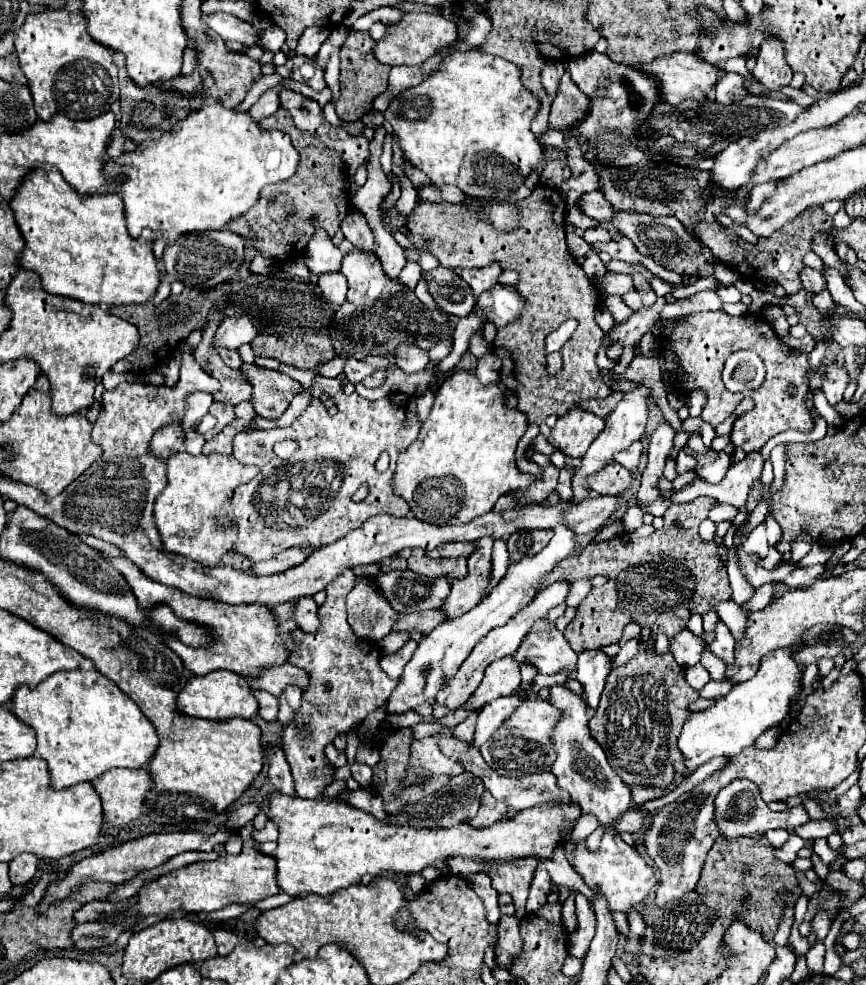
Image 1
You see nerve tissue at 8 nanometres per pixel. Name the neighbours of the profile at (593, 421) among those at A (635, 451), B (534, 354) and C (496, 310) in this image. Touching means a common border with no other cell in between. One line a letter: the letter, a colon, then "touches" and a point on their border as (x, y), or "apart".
A: apart
B: touches (568, 409)
C: apart

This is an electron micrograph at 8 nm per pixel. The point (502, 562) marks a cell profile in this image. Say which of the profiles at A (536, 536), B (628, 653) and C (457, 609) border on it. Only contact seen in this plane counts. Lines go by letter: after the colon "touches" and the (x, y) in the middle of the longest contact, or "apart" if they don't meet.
A: touches (508, 551)
B: apart
C: touches (492, 569)

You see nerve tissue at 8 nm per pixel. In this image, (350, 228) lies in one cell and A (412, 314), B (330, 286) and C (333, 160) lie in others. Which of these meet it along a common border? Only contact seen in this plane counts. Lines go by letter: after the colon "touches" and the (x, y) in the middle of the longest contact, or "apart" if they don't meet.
A: touches (364, 249)
B: apart
C: touches (344, 217)

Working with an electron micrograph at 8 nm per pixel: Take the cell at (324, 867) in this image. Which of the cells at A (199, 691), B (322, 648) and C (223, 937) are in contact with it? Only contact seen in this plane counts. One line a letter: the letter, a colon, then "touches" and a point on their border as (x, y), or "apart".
A: apart
B: touches (310, 798)
C: apart

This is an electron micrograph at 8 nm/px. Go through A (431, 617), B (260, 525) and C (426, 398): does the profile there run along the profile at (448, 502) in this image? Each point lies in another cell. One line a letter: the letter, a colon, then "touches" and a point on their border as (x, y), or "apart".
A: apart
B: touches (395, 470)
C: touches (431, 408)

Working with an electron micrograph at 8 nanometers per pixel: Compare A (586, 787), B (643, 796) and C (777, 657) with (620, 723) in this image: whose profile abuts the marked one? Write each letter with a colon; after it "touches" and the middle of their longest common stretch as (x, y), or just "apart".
A: touches (606, 755)
B: touches (639, 785)
C: touches (679, 736)

